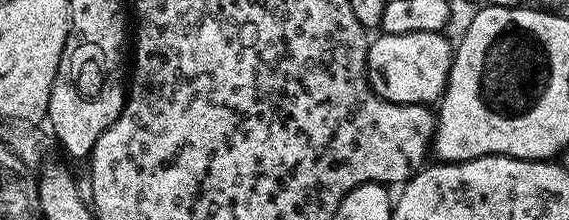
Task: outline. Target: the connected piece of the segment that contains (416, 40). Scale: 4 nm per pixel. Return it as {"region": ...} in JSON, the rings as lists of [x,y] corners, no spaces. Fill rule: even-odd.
{"region":[[[405,32],[404,34],[378,35],[379,39],[372,41],[367,47],[367,83],[377,96],[397,104],[435,104],[447,91],[447,81],[451,71],[453,57],[453,42],[447,39],[443,32]]]}

